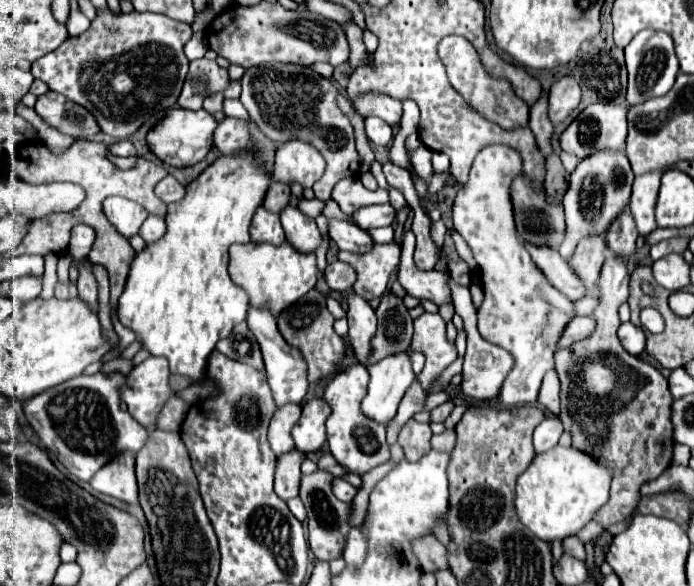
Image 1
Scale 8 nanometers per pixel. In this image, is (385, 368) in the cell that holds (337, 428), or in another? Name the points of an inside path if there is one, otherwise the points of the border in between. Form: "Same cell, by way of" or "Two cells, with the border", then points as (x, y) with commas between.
Two cells, with the border (367, 368), (370, 380), (367, 395), (364, 397), (361, 408), (370, 419), (375, 419), (378, 423), (383, 423), (386, 426)

